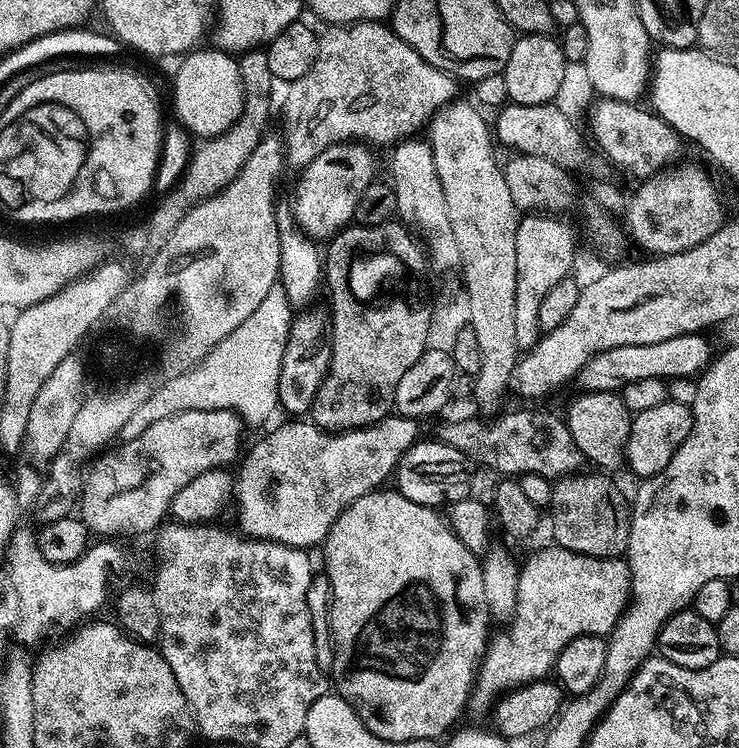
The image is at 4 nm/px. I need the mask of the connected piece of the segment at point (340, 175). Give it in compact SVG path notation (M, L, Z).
M345 142L335 144L318 158L303 165L300 176L301 184L296 188L296 204L294 203L296 223L312 238L331 238L342 228L353 223L358 206L358 198L362 198L362 190L377 179L376 156L373 149L364 142Z

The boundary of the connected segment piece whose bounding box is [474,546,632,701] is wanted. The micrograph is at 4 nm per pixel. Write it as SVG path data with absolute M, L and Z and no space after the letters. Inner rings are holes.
M559 546L551 547L536 553L532 561L528 565L525 563L520 571L518 606L516 615L510 622L510 636L500 636L497 640L495 637L489 643L474 685L477 697L480 695L482 699L491 701L497 694L519 688L522 684L531 684L534 680L545 679L555 669L556 659L570 641L579 636L607 637L614 631L628 607L632 595L632 574L627 559L615 556L598 558Z

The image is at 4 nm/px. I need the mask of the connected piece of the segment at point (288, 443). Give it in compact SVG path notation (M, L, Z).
M389 414L383 420L379 420L377 424L368 424L365 428L350 428L342 432L335 433L331 430L319 428L317 424L305 422L300 418L293 419L292 424L280 424L273 430L269 436L264 436L252 449L243 453L242 459L239 461L240 473L237 471L234 476L234 505L236 504L236 520L240 523L239 531L243 535L253 540L272 540L276 544L285 544L291 548L302 548L312 550L312 547L323 545L324 539L328 536L330 526L334 526L334 522L338 518L338 514L342 514L342 510L346 510L346 506L350 506L350 502L354 502L358 498L362 498L368 492L377 491L381 487L380 484L384 479L391 477L395 473L396 467L400 465L400 458L405 452L412 449L412 445L421 439L421 425L417 421L406 418L405 416L397 416Z

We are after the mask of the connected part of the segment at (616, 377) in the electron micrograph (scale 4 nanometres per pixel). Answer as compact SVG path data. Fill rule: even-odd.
M691 332L678 338L666 338L666 342L650 342L642 346L614 346L614 350L592 356L586 366L582 366L578 377L578 384L581 384L579 387L591 392L620 392L627 384L638 382L641 378L680 382L685 378L699 377L714 359L712 344L706 337L707 335L699 332Z

